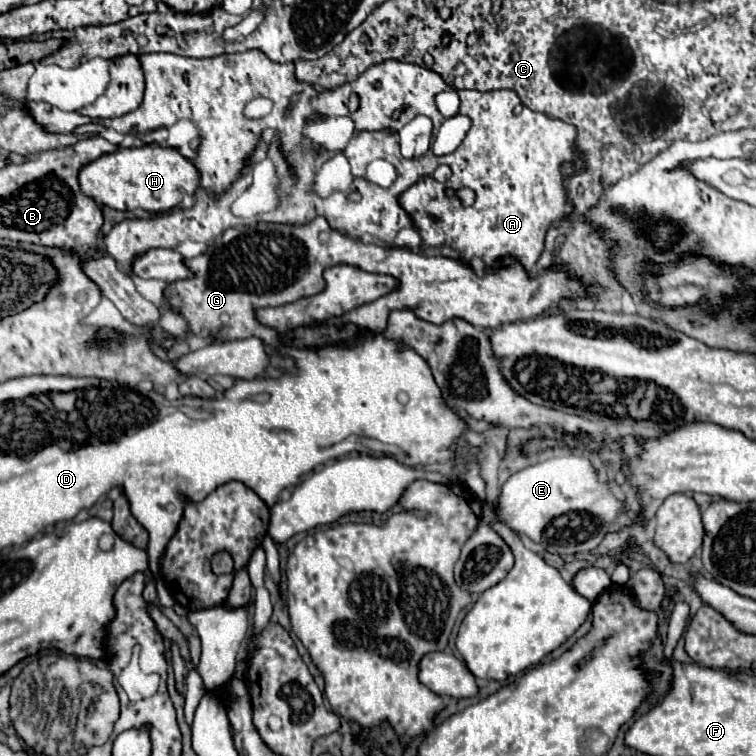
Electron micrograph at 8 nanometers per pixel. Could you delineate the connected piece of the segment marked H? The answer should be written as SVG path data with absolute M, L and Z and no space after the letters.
M141 146L141 148L117 148L111 154L103 154L79 170L81 192L93 198L99 206L115 210L143 208L147 212L161 212L177 206L183 200L183 192L193 196L199 188L197 168L183 158L177 150L165 146Z

